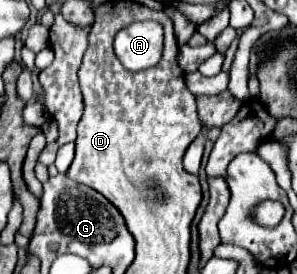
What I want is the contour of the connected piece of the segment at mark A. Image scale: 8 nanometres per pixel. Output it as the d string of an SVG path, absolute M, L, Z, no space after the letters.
M142 21L124 27L114 41L114 51L128 71L142 71L162 57L162 25Z

